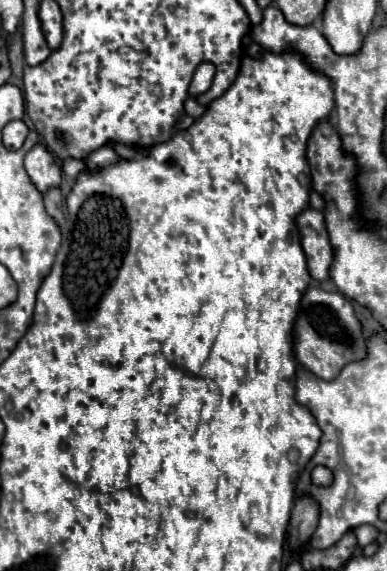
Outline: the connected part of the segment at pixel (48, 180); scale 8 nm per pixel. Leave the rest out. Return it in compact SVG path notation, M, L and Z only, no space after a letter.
M36 144L36 146L26 154L24 166L26 166L28 176L32 178L32 182L36 184L36 188L38 188L40 192L48 190L48 186L58 186L58 184L60 184L62 170L60 170L60 166L56 164L54 156L46 150L46 146Z

